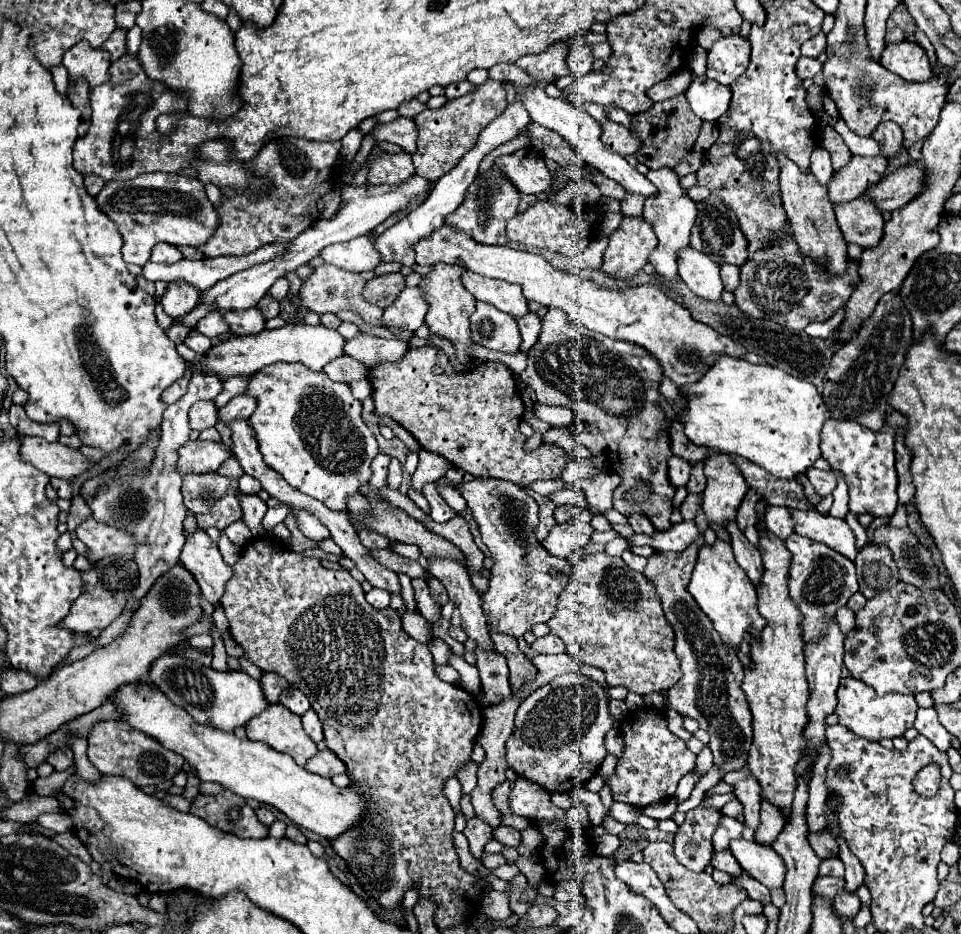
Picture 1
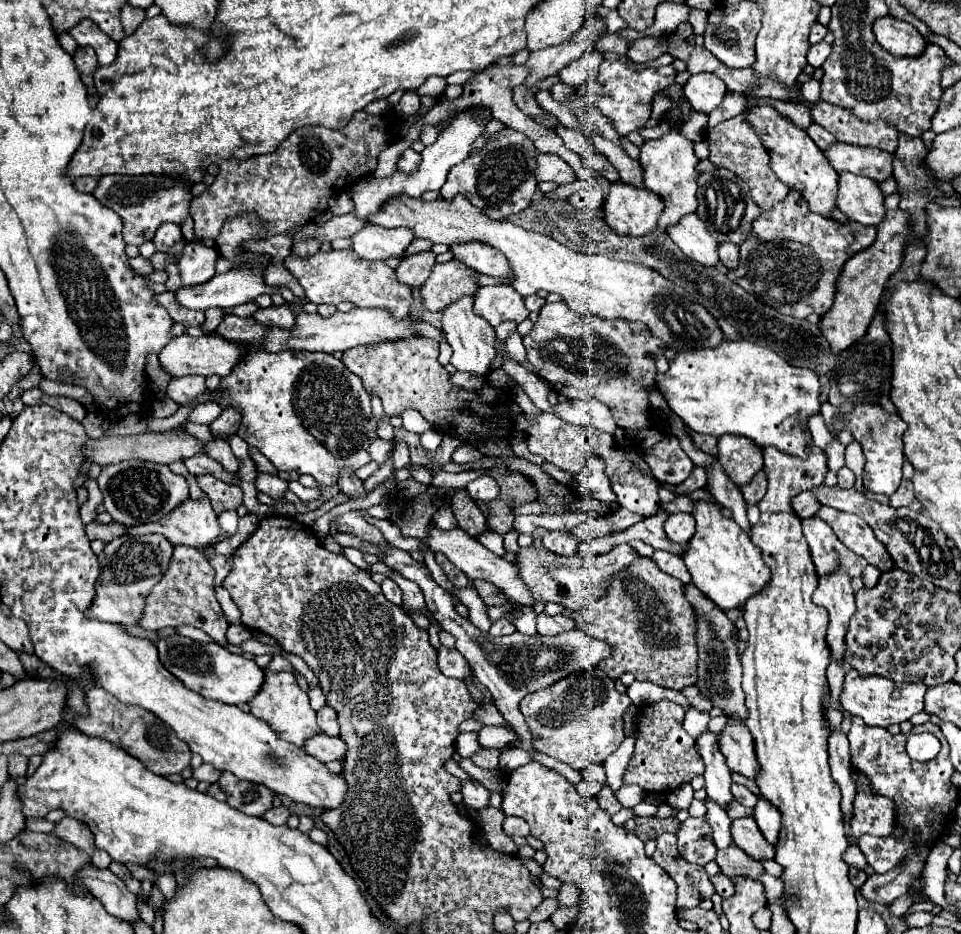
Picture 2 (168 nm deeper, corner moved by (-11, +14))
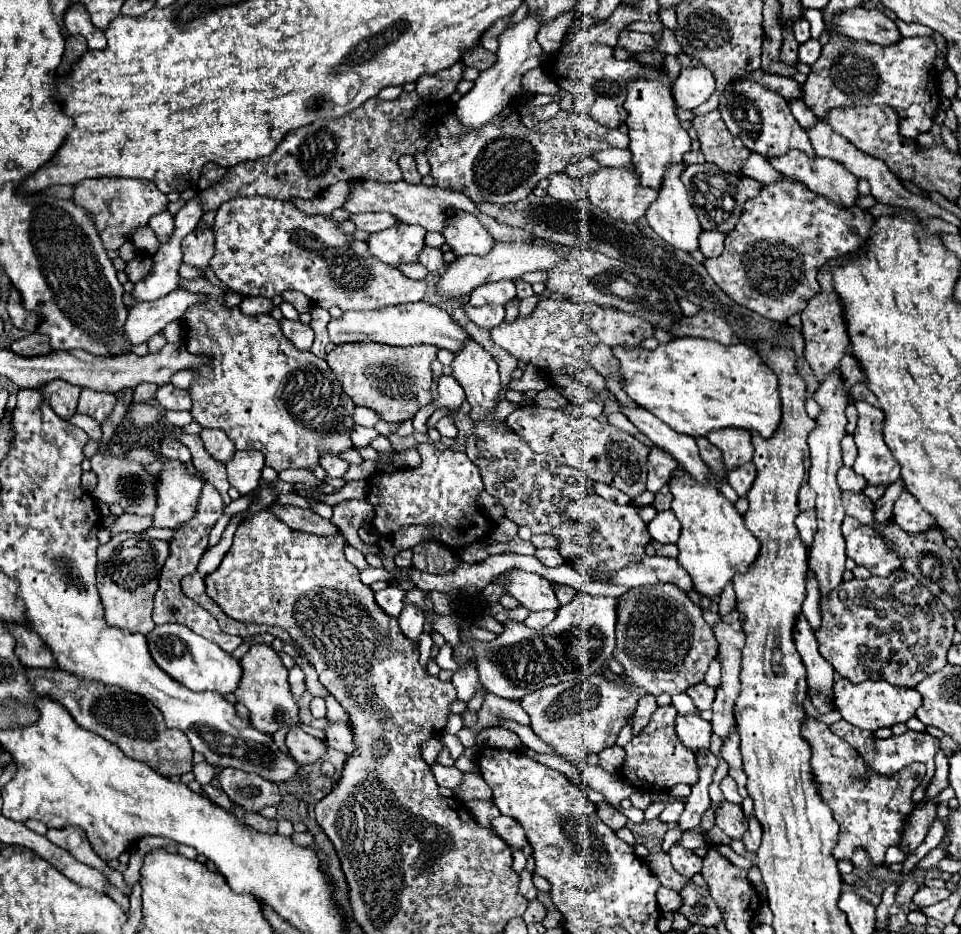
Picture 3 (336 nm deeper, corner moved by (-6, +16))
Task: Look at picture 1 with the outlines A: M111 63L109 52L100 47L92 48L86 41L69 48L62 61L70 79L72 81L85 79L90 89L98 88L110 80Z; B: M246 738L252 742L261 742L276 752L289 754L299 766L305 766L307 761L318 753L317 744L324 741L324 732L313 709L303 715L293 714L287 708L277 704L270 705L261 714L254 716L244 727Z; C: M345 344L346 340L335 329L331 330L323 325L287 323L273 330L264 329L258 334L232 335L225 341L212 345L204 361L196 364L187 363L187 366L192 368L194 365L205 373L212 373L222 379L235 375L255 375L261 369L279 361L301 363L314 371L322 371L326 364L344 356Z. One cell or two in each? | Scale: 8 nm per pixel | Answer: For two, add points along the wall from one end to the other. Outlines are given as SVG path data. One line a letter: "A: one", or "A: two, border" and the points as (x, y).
A: one
B: two, border (300, 715), (304, 731), (316, 745)
C: one

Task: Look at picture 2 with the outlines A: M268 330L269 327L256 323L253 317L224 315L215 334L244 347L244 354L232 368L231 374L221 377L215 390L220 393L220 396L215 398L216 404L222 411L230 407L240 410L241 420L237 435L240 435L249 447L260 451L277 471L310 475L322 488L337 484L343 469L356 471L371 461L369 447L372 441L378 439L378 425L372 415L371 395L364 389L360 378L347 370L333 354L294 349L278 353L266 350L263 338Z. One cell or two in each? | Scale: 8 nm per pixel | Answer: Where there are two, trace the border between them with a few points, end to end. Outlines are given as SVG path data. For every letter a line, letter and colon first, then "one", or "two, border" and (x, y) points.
A: one

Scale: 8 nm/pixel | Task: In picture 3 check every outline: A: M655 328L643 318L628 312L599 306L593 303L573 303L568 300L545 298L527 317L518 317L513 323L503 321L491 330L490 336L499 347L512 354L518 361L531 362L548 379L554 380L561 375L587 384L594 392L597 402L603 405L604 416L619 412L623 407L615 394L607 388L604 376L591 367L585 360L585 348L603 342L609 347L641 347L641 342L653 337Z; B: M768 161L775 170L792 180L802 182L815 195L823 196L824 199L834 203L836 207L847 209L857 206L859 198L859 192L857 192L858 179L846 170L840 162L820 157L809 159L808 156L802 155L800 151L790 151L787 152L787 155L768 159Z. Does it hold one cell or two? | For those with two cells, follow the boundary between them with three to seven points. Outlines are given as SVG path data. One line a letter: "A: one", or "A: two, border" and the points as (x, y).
A: one
B: one

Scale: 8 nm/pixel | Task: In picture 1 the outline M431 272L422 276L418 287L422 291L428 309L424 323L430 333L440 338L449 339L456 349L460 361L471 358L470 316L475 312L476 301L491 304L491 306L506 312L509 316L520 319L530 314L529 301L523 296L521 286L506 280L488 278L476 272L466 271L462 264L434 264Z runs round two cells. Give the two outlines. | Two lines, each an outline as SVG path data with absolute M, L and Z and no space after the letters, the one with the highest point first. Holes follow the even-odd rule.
M437 263L432 267L431 272L422 276L418 285L428 305L424 323L428 326L430 333L449 339L457 351L458 359L462 362L466 361L471 358L473 340L470 338L470 316L475 312L476 300L469 292L466 292L463 285L462 276L466 271L465 266Z
M465 271L462 280L466 292L469 292L476 301L491 304L515 319L530 314L529 301L523 296L519 284L488 278L471 271Z

